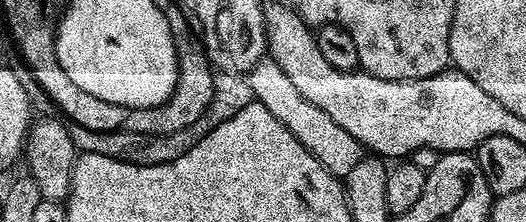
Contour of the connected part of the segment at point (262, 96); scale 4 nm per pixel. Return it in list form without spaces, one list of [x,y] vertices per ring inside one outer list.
[[[262,58],[255,64],[255,68],[249,71],[247,77],[256,101],[261,102],[263,108],[267,108],[267,112],[271,112],[271,116],[279,120],[279,124],[286,126],[291,136],[295,136],[295,140],[299,140],[299,144],[303,144],[303,148],[307,148],[307,152],[311,152],[311,156],[315,156],[315,160],[323,164],[323,168],[338,176],[344,176],[351,172],[351,168],[355,168],[355,164],[359,164],[363,157],[359,140],[355,140],[351,132],[339,128],[339,124],[335,124],[335,120],[327,116],[327,112],[315,108],[311,100],[303,100],[295,84],[291,84],[283,68],[279,68],[279,64],[275,64],[272,58]]]

